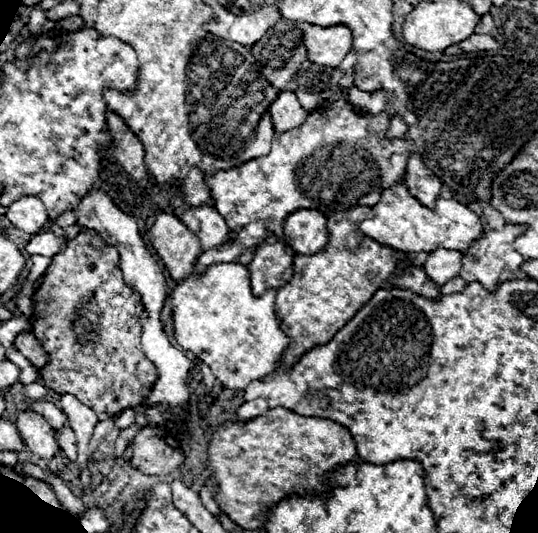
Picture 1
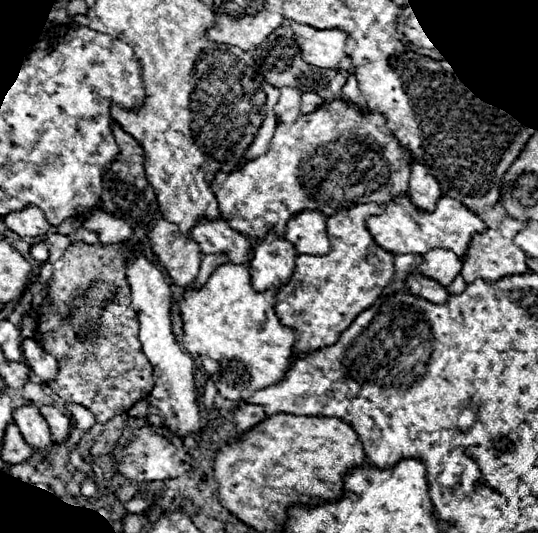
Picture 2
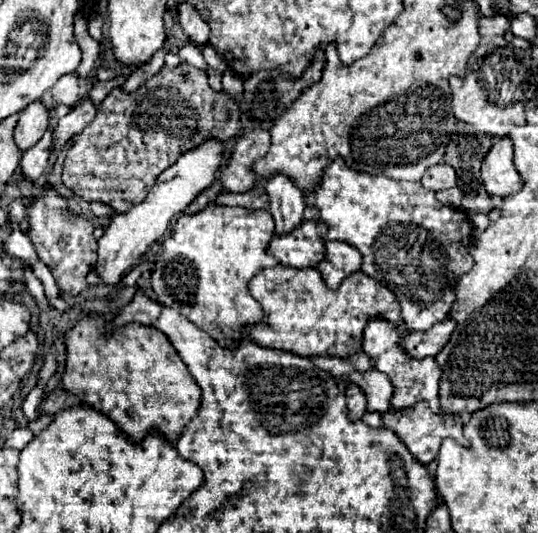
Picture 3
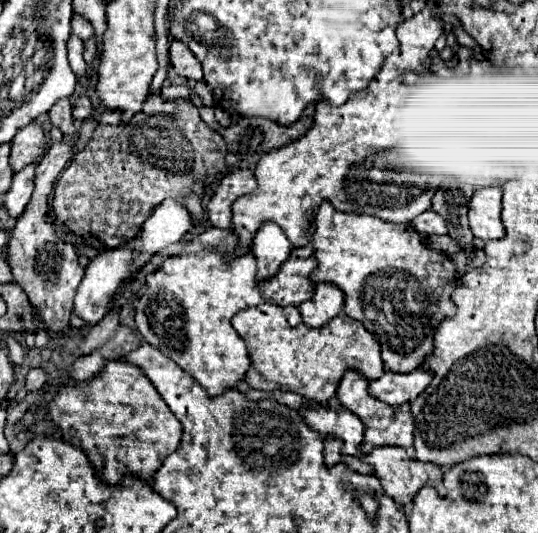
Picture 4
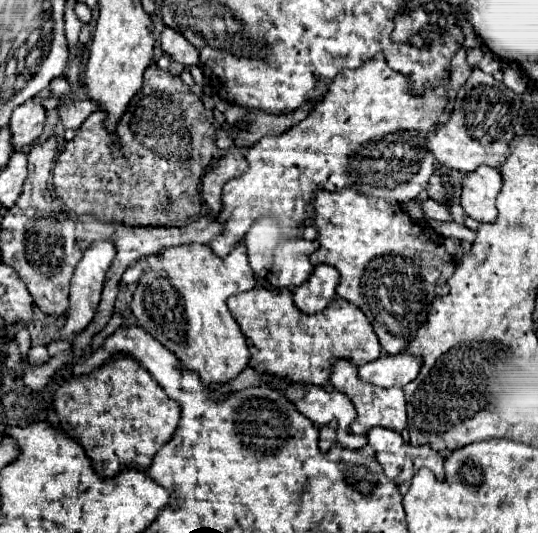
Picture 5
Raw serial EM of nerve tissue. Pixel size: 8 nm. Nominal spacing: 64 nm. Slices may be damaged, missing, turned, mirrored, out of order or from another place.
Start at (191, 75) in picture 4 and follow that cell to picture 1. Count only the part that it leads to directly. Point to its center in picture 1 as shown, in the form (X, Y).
(29, 214)

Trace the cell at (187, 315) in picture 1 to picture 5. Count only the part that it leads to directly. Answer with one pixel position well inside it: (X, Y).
(182, 298)

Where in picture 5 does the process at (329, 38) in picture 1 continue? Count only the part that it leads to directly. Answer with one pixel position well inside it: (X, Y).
(480, 190)

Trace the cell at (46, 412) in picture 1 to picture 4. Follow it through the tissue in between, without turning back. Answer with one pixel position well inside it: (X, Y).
(23, 184)

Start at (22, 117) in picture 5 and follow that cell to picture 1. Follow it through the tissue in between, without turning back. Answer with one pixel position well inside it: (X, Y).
(38, 434)

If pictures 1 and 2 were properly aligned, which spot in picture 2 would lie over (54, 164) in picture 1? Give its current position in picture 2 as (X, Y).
(53, 166)

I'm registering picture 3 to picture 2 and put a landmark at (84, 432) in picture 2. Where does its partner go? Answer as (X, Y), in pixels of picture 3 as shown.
(50, 178)

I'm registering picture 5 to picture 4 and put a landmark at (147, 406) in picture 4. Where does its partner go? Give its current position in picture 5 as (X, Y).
(143, 388)

